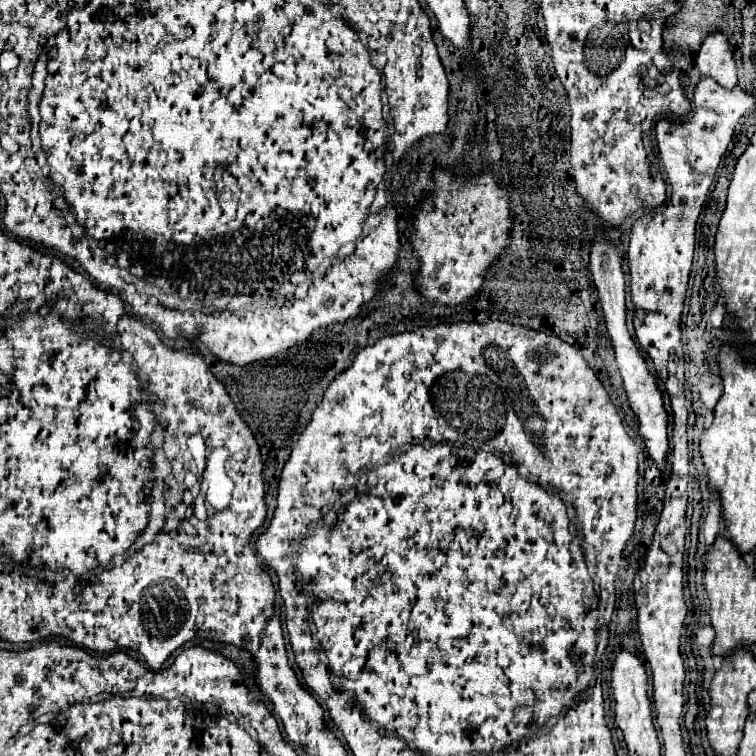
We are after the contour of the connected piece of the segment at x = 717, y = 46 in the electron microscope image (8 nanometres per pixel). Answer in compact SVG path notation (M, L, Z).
M714 31L704 39L696 55L696 65L702 75L712 75L722 87L732 89L736 85L734 53L728 39L720 31Z

